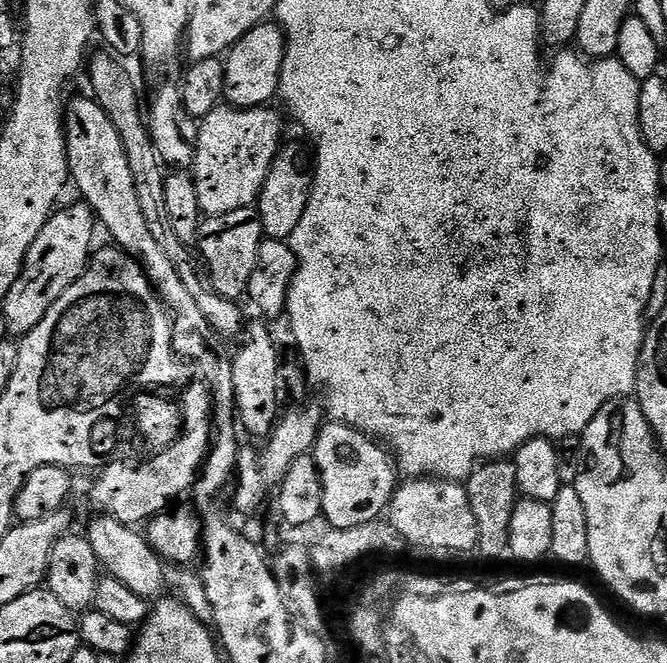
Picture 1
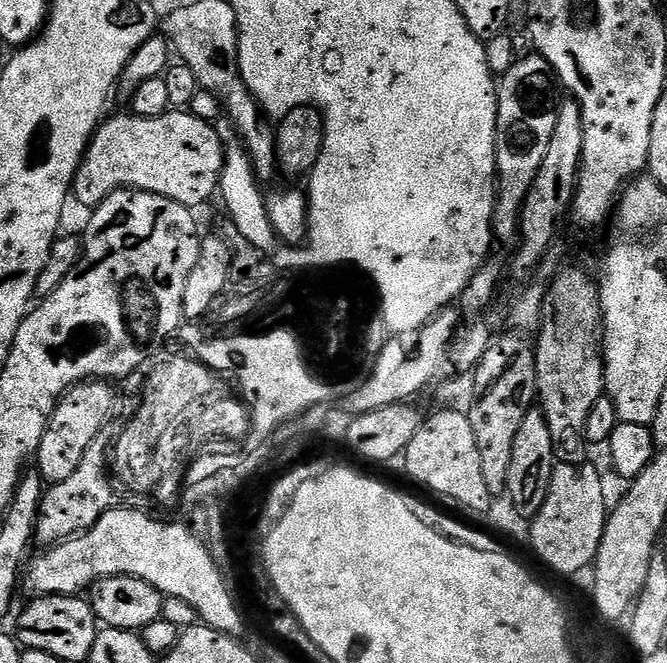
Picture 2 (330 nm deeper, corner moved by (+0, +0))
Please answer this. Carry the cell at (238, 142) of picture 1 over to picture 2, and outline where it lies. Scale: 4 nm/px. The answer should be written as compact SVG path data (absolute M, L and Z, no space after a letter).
M169 110L160 116L127 115L109 115L93 132L92 140L84 151L84 160L72 180L71 195L85 210L96 208L111 192L118 192L121 188L158 194L193 210L199 209L199 204L217 195L224 164L224 148L215 127L209 121L192 115L188 110Z

